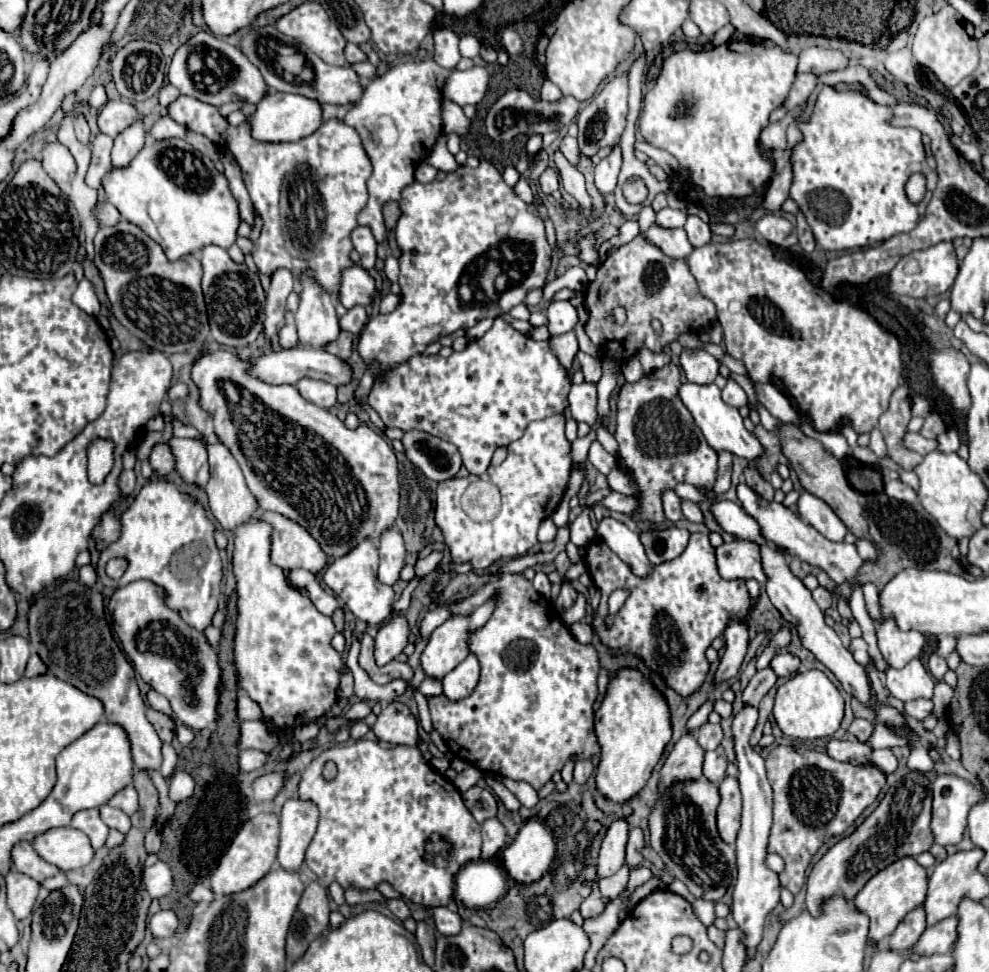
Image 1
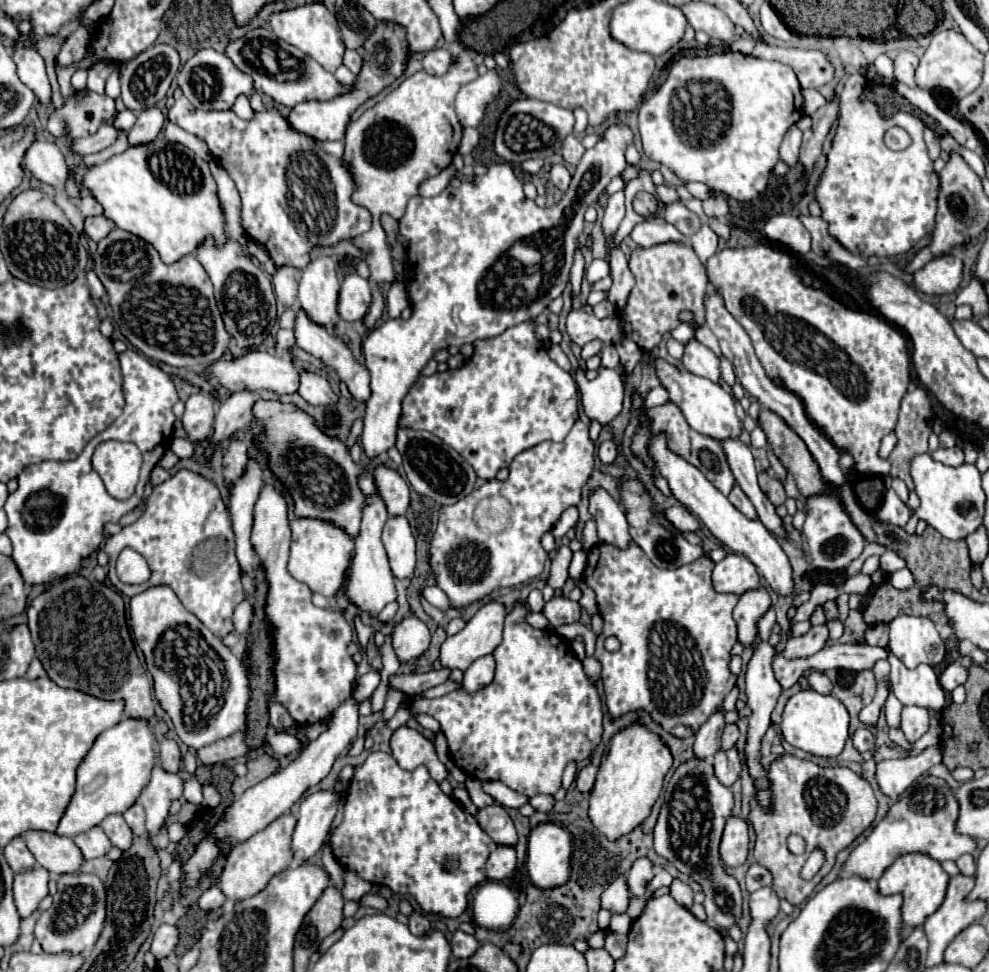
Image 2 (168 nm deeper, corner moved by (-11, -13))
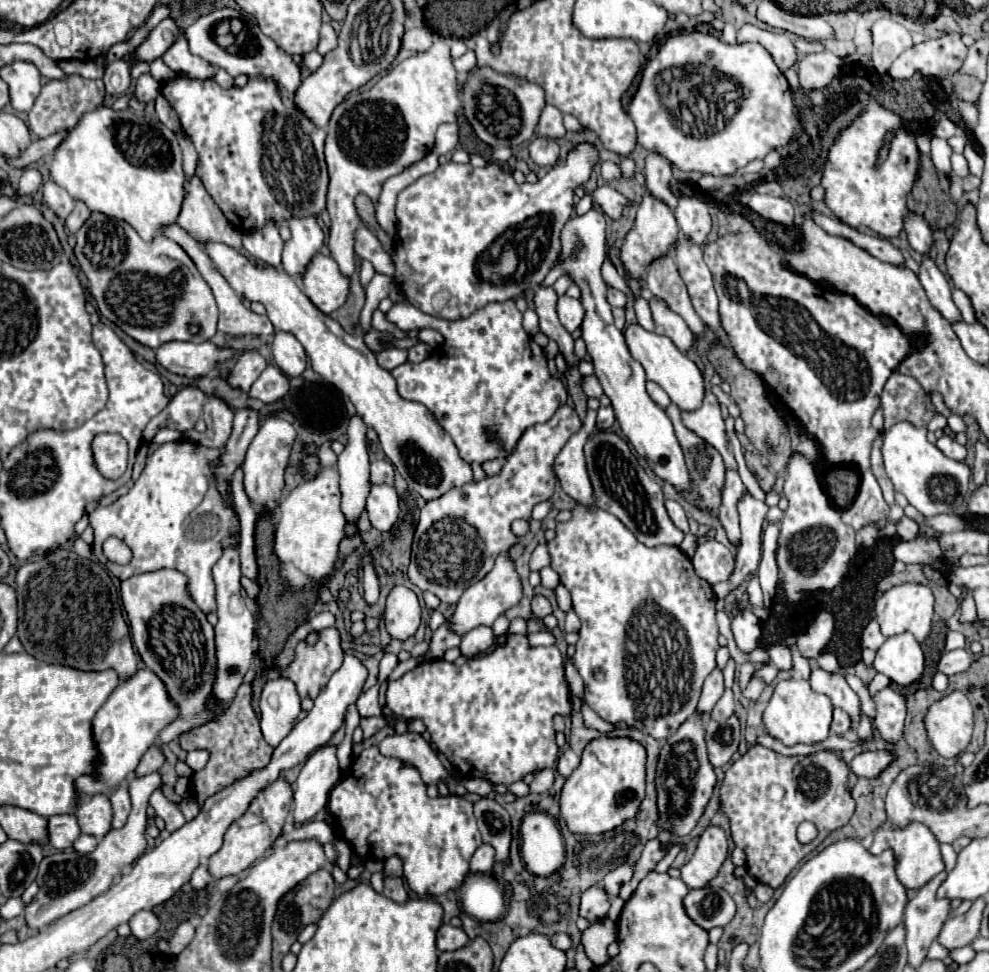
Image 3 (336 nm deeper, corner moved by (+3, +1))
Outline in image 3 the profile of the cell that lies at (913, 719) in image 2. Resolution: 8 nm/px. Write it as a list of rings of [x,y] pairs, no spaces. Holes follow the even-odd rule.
[[[889,686],[889,688],[881,690],[879,694],[875,694],[873,702],[877,706],[875,726],[877,726],[879,734],[889,742],[897,742],[903,736],[903,722],[905,722],[905,714],[907,714],[903,694],[895,692]]]

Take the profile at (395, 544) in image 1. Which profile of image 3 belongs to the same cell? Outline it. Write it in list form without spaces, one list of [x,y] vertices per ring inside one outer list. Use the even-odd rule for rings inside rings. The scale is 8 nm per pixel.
[[[387,484],[373,486],[367,498],[367,514],[373,528],[381,532],[389,532],[399,516],[399,500],[395,488]]]

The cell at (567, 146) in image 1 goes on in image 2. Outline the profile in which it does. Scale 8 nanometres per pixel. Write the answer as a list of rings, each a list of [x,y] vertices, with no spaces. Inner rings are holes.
[[[569,134],[569,136],[565,138],[565,142],[563,142],[561,152],[563,152],[565,162],[569,162],[569,164],[577,164],[577,162],[579,162],[579,158],[583,156],[585,148],[583,148],[583,144],[581,144],[573,134]]]

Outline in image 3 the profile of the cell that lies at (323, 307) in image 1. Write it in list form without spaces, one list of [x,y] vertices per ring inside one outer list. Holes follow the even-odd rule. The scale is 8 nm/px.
[[[315,218],[289,220],[291,240],[283,248],[283,270],[289,276],[301,278],[311,260],[319,254],[325,236]]]

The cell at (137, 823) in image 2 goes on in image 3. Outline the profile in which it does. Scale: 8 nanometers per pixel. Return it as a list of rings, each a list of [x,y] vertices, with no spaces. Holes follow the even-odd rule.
[[[125,782],[111,792],[109,800],[113,804],[113,828],[123,828],[125,820],[131,812],[131,800],[129,800],[129,792],[125,788]]]

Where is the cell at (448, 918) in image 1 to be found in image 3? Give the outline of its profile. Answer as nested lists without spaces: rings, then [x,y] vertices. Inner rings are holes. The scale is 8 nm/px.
[[[443,924],[437,932],[437,948],[443,950],[457,950],[463,948],[469,942],[467,934],[463,928],[455,928],[451,924]]]

